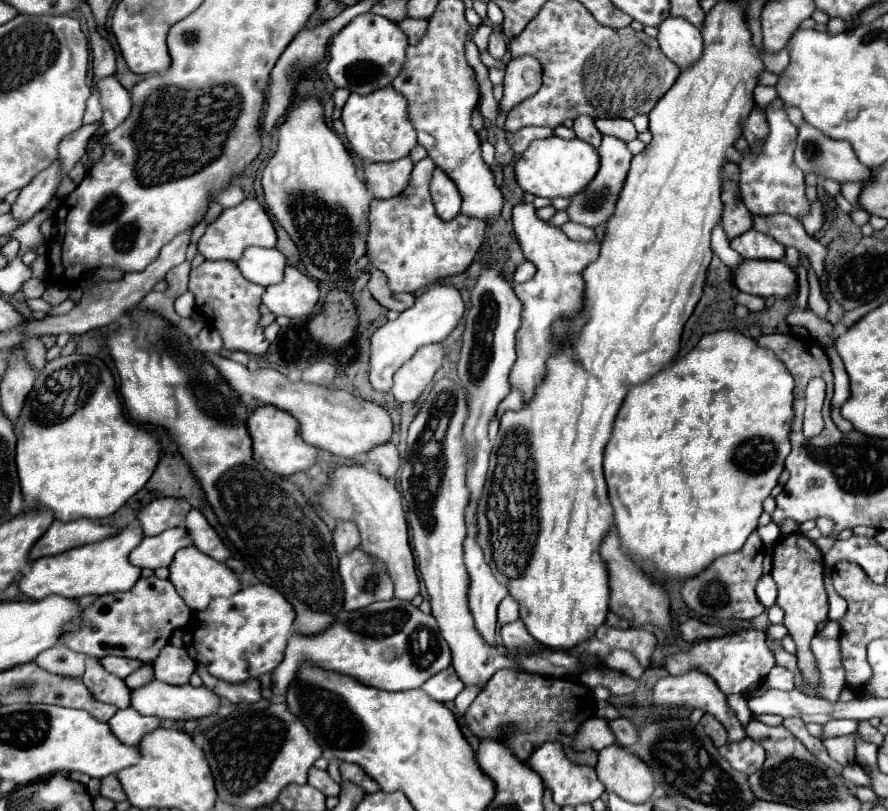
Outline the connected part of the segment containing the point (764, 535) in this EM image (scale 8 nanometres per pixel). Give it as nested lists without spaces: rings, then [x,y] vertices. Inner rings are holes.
[[[769,523],[767,527],[759,527],[757,531],[759,531],[759,537],[761,537],[761,541],[765,545],[769,545],[769,543],[773,543],[773,541],[777,541],[781,537],[781,531],[779,531],[779,527],[775,523]]]

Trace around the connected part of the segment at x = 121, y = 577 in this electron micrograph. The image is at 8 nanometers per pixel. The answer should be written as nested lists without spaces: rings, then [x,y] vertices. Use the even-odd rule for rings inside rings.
[[[127,527],[121,533],[103,541],[73,547],[53,557],[41,557],[33,561],[29,573],[19,579],[19,589],[31,599],[45,599],[49,595],[77,599],[83,595],[107,595],[115,591],[127,591],[141,577],[141,569],[129,563],[129,553],[141,543],[141,539],[141,527]]]

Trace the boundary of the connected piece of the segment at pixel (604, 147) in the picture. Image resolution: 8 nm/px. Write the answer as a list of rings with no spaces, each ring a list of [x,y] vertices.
[[[603,135],[603,141],[601,141],[601,147],[597,149],[597,153],[599,153],[599,159],[601,159],[599,173],[587,185],[585,191],[581,191],[579,195],[575,195],[575,197],[569,199],[569,207],[567,207],[569,221],[575,221],[575,223],[581,223],[581,225],[587,225],[587,227],[603,225],[613,215],[619,191],[621,191],[625,175],[629,171],[629,161],[633,157],[631,151],[627,149],[625,141],[621,141],[617,137],[609,137],[609,135]]]

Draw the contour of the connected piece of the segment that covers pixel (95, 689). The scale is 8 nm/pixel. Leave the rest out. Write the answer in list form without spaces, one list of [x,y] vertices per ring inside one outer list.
[[[87,657],[85,665],[87,669],[83,673],[83,683],[89,689],[89,693],[101,703],[117,705],[117,709],[127,709],[131,691],[125,687],[123,679],[109,675],[109,671],[105,671],[99,659]]]

